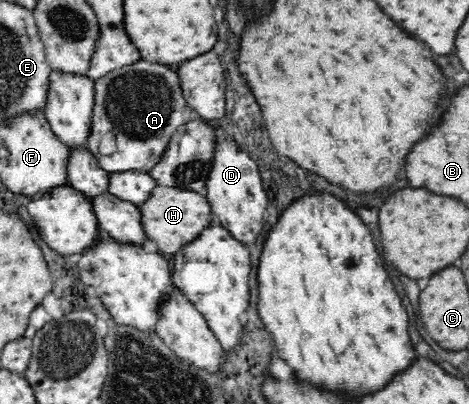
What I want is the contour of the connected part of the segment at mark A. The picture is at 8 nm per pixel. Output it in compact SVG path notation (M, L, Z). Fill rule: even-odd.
M137 59L93 81L94 103L87 145L106 172L123 169L148 172L160 160L176 129L198 117L187 104L177 73L167 65Z

